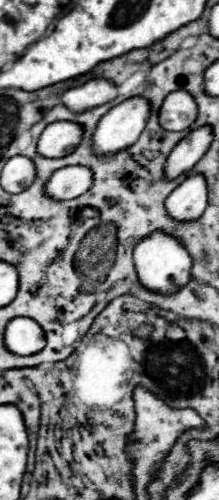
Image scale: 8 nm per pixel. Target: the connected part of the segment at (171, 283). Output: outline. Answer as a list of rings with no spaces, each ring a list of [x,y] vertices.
[[[153,231],[147,237],[143,237],[133,251],[133,261],[135,269],[139,275],[139,281],[151,289],[151,291],[161,291],[161,293],[171,293],[177,291],[179,287],[187,285],[191,279],[191,255],[181,243],[181,239],[167,235],[165,231]]]

